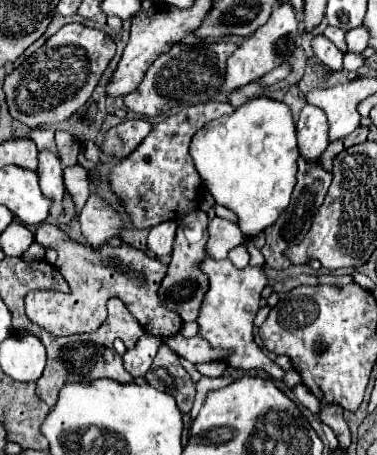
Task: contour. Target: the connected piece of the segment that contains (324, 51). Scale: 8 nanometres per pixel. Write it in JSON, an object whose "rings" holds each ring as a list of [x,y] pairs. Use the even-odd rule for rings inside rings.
{"rings":[[[315,35],[311,45],[313,45],[313,53],[319,57],[323,65],[327,65],[331,71],[343,69],[343,51],[339,51],[325,35]]]}

